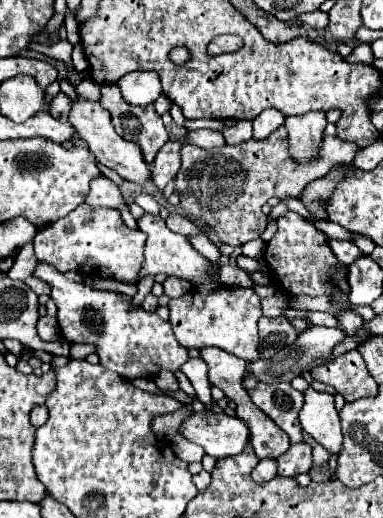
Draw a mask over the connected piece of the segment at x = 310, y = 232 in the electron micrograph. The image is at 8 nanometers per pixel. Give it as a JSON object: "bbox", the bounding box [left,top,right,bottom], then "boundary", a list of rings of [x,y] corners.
{"bbox":[264,212,348,296],"boundary":[[[286,212],[278,218],[278,232],[268,242],[264,254],[266,266],[272,270],[272,280],[278,288],[290,292],[292,296],[332,296],[338,290],[348,294],[346,264],[342,264],[326,244],[326,236],[318,232],[310,222],[306,222],[296,212]]]}

